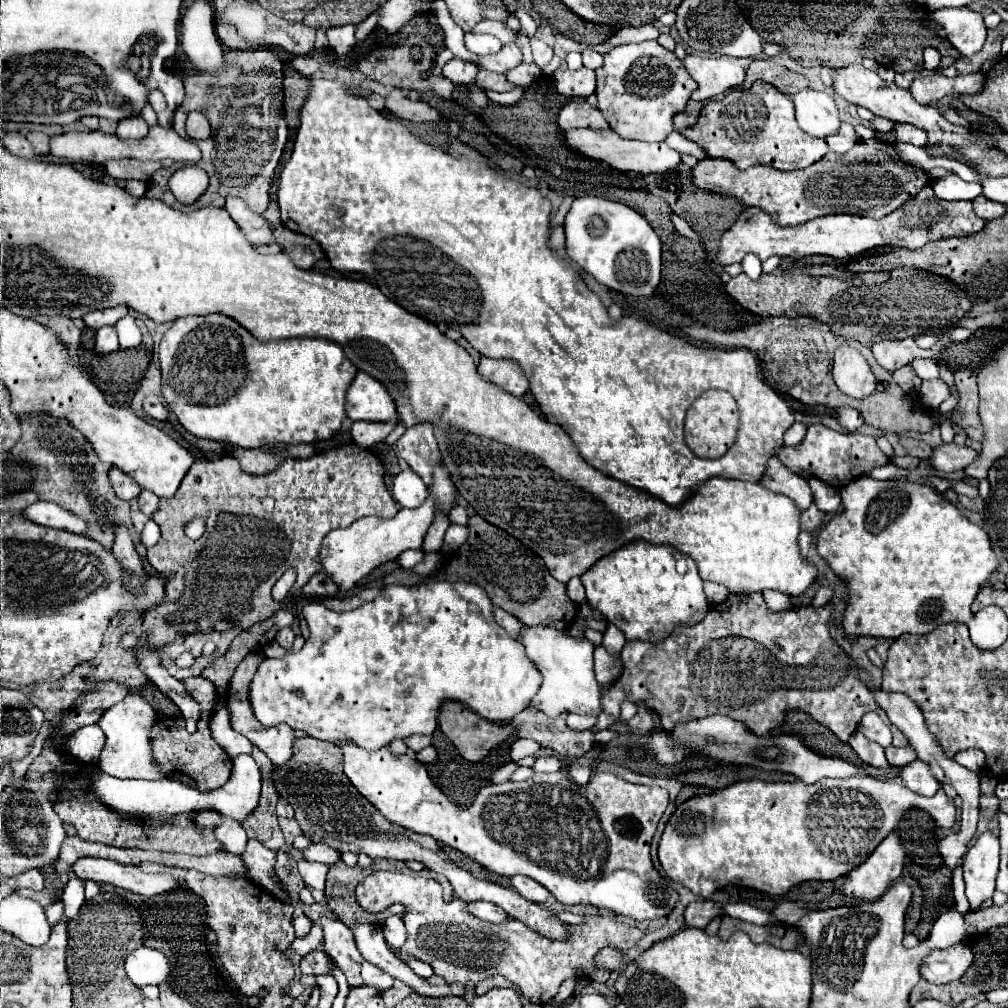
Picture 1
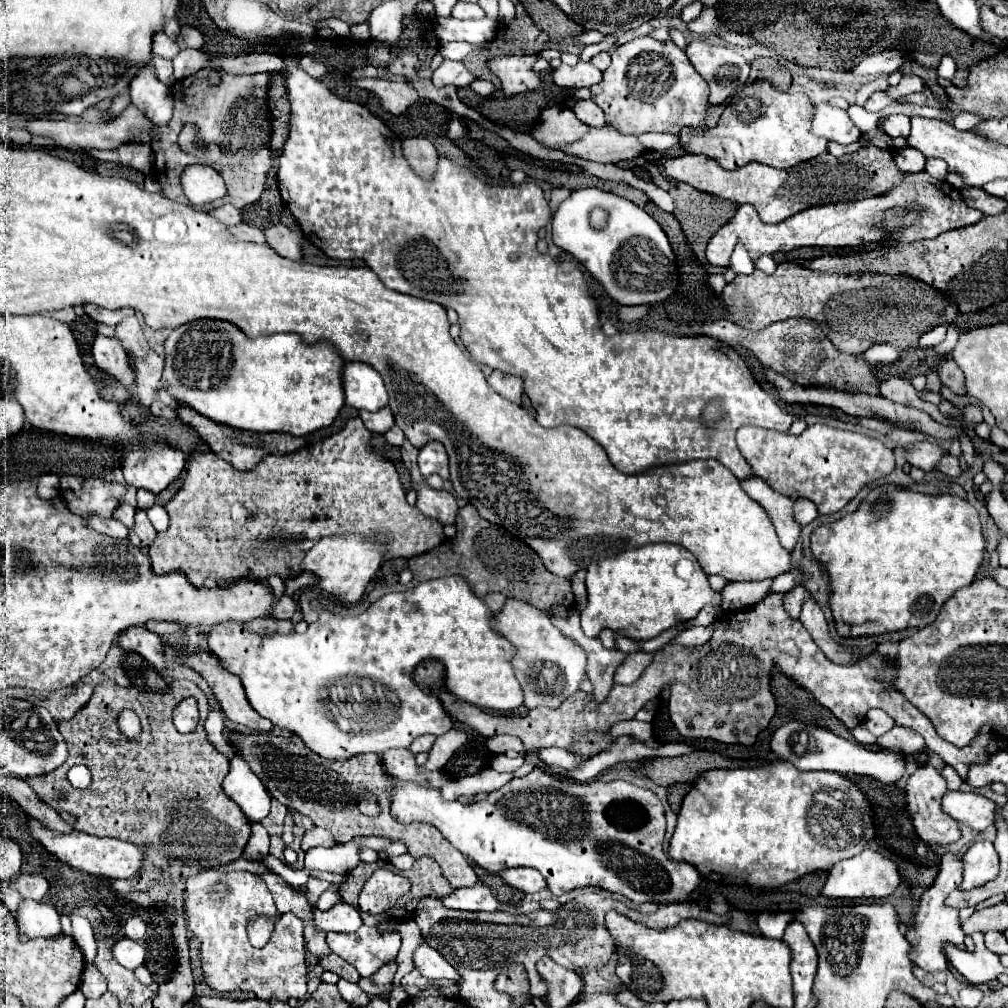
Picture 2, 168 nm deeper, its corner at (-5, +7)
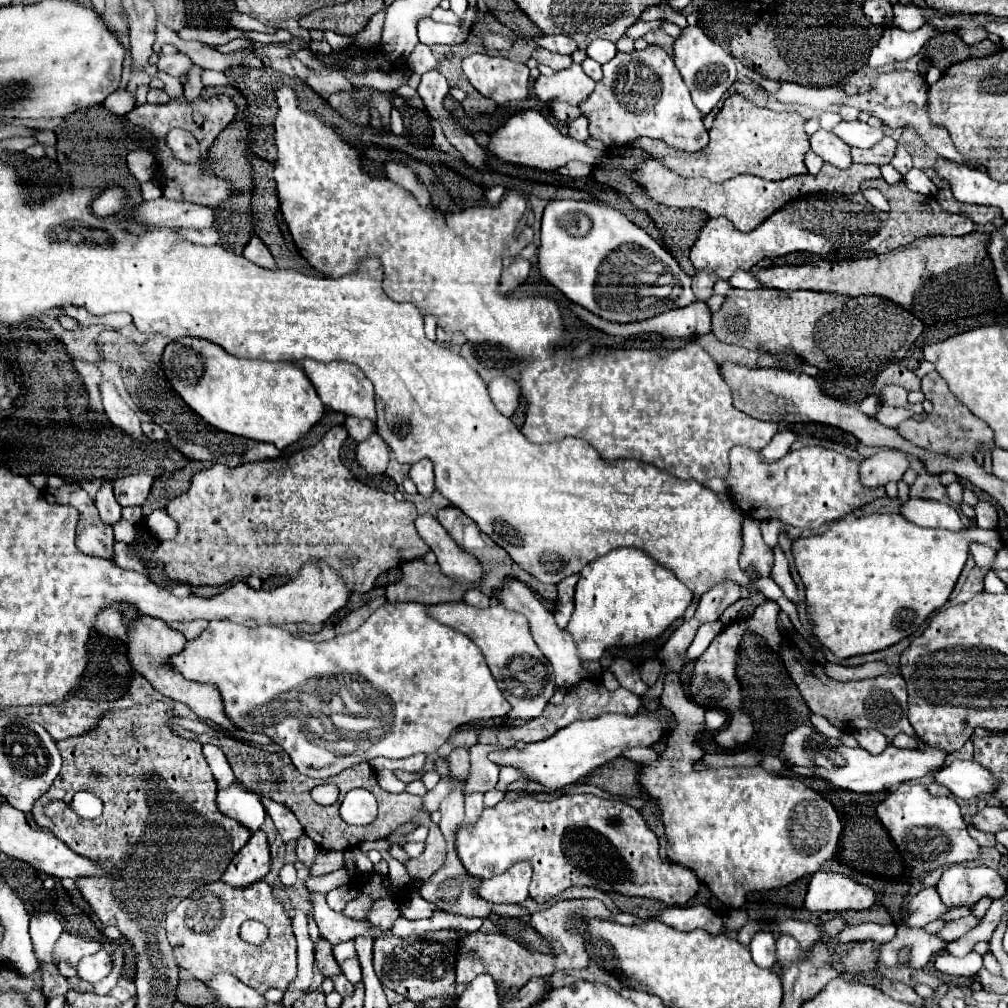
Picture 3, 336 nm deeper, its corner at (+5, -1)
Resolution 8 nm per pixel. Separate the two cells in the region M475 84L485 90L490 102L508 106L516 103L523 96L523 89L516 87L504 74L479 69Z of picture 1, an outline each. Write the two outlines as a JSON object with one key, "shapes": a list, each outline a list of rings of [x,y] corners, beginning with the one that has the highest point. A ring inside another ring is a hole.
{"shapes":[[[[479,69],[475,84],[483,90],[507,92],[515,90],[516,86],[506,78],[504,74],[493,73],[487,69]]],[[[519,87],[507,92],[497,92],[492,90],[485,90],[485,92],[488,96],[487,98],[490,99],[490,102],[496,102],[497,104],[505,106],[516,103],[523,96],[523,89],[520,89]]]]}

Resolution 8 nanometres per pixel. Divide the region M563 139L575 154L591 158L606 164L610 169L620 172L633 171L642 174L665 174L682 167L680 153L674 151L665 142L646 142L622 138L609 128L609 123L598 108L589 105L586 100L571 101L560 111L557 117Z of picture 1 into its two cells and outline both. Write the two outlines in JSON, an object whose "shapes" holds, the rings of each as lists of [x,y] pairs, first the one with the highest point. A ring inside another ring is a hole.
{"shapes":[[[[586,100],[571,101],[560,111],[557,117],[560,130],[587,128],[593,130],[609,129],[609,123],[598,108],[589,105]]],[[[587,128],[563,130],[563,139],[575,154],[606,164],[610,169],[620,172],[633,171],[642,174],[665,174],[682,167],[680,153],[665,142],[646,142],[622,138],[612,129],[593,130]]]]}

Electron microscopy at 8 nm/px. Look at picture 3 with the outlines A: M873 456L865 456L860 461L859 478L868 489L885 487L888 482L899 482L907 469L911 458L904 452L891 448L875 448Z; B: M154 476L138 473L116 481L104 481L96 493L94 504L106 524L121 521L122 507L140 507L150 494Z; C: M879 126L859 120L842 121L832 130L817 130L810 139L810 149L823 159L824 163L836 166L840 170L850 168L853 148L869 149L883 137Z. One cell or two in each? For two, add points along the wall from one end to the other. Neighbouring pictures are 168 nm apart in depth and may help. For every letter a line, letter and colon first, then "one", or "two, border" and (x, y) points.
A: one
B: two, border (114, 481), (113, 495), (122, 506)
C: two, border (829, 132), (842, 139), (851, 149)

